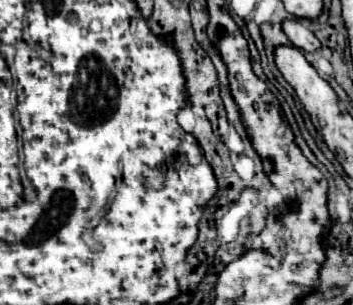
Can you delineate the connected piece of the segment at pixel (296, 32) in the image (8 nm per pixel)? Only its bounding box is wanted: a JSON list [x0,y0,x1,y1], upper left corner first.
[283,21,321,51]

